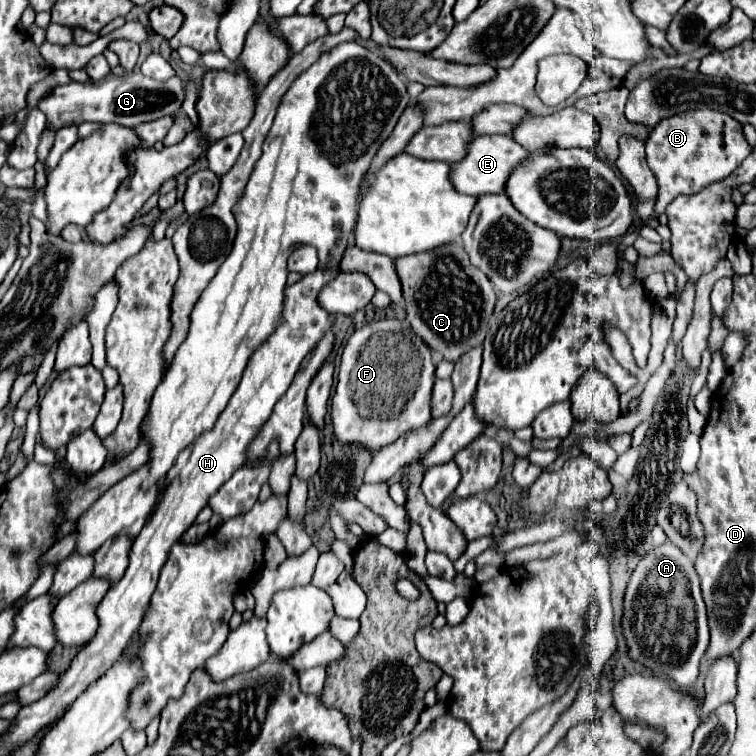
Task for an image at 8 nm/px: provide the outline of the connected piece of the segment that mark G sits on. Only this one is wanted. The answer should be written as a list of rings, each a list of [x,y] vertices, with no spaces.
[[[131,72],[125,76],[113,76],[109,74],[101,82],[91,84],[79,84],[69,82],[65,86],[53,88],[49,94],[45,94],[37,108],[47,116],[47,122],[51,124],[51,132],[57,132],[71,124],[83,124],[83,122],[117,122],[121,126],[135,126],[139,122],[157,120],[163,116],[175,114],[175,110],[181,110],[181,104],[185,100],[185,92],[181,86],[181,80],[175,76],[167,82],[155,82],[141,72]]]

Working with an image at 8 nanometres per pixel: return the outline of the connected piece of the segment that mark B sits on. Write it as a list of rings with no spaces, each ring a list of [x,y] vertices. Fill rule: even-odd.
[[[711,108],[687,110],[659,122],[647,138],[647,164],[659,182],[655,216],[665,212],[667,204],[679,194],[697,194],[703,186],[727,178],[739,162],[751,152],[743,136],[743,126],[729,114]]]

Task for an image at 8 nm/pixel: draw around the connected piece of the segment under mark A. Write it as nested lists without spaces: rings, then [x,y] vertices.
[[[671,542],[653,548],[643,556],[643,560],[633,570],[625,596],[623,596],[623,618],[621,618],[623,636],[629,648],[629,658],[641,662],[643,666],[651,668],[657,676],[667,676],[675,680],[677,686],[687,688],[699,676],[699,664],[709,644],[709,626],[707,626],[707,612],[705,602],[699,590],[699,576],[693,568],[693,562]]]

